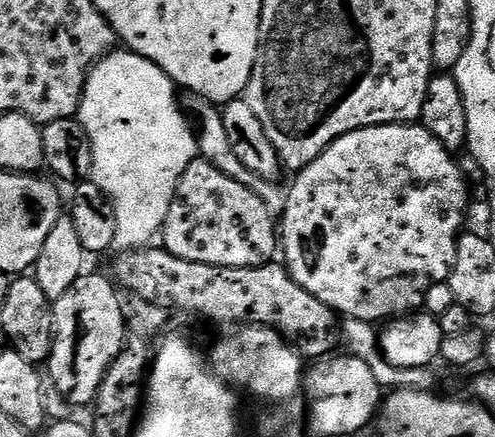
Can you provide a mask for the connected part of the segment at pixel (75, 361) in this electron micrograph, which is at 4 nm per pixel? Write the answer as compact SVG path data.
M85 272L73 288L65 292L65 296L53 303L55 343L51 357L45 363L45 370L48 370L50 385L52 382L56 392L75 406L90 407L98 398L105 372L109 372L113 360L117 360L129 337L126 320L121 314L120 291L116 283L107 278Z

